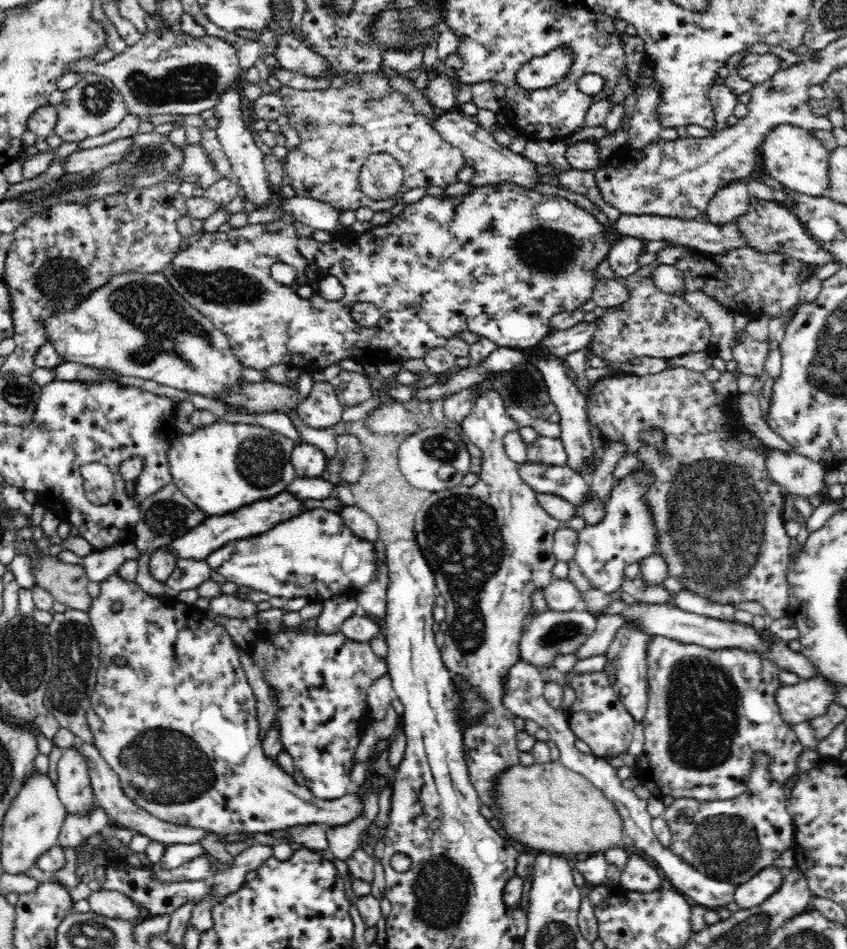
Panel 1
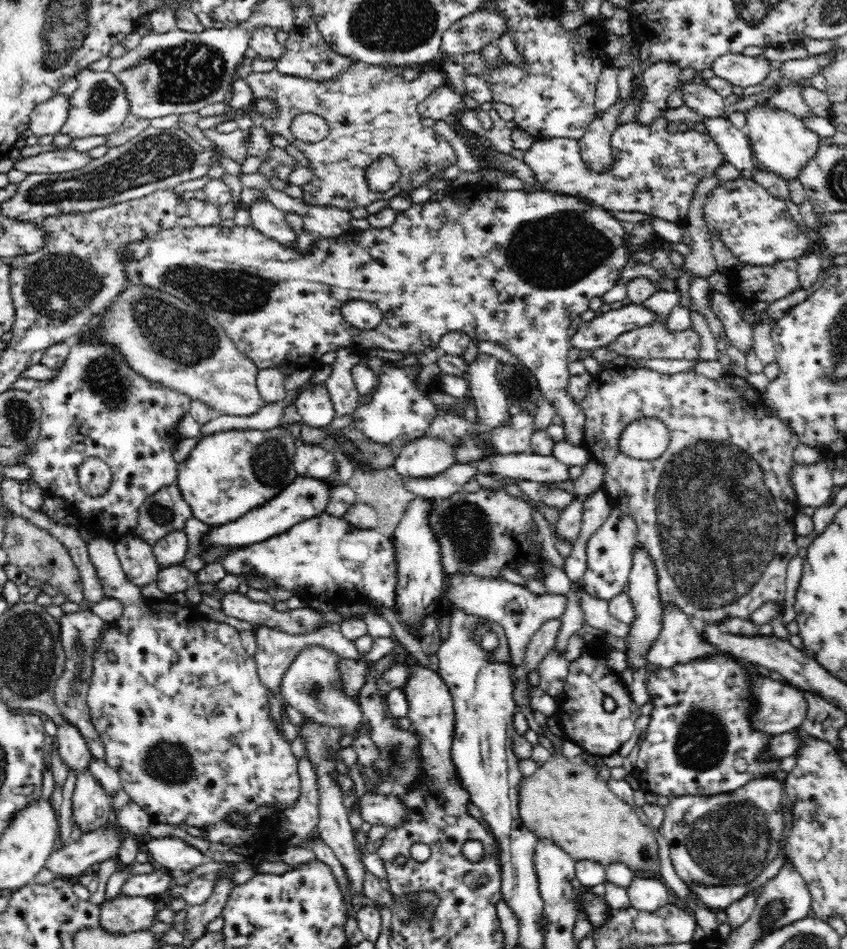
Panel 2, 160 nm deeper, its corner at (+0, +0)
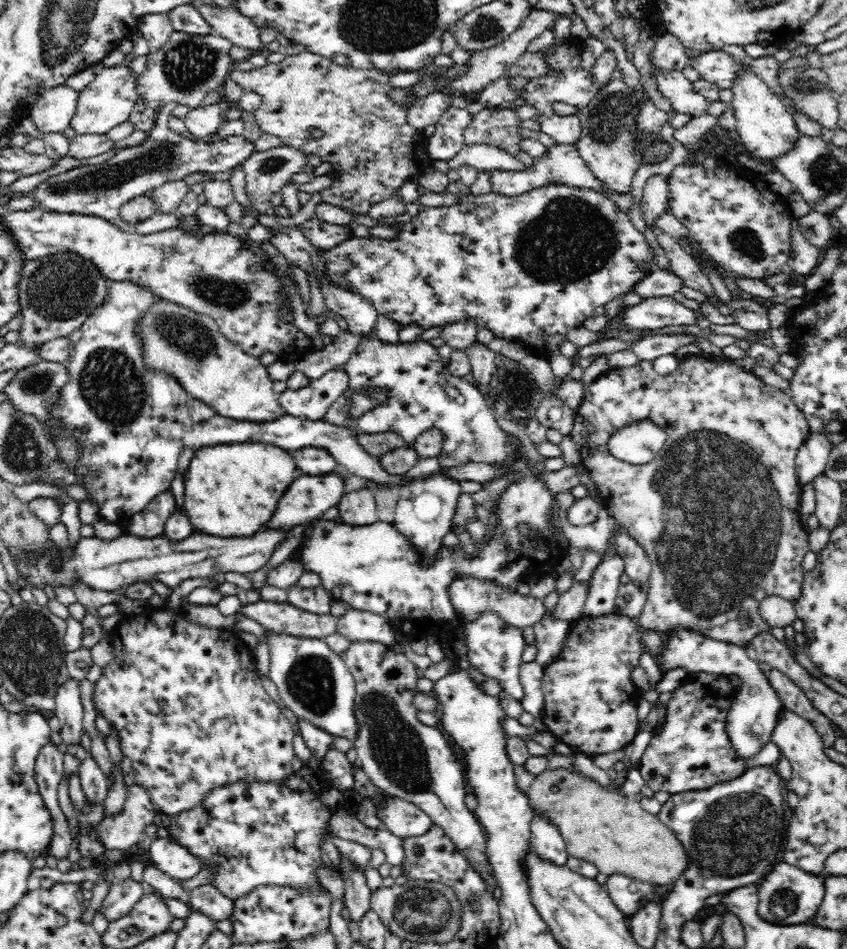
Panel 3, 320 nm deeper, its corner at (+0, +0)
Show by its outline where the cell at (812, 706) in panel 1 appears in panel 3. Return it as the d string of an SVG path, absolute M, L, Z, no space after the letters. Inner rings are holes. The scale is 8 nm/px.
M674 630L665 638L665 644L666 652L662 661L668 670L685 668L690 674L738 675L742 679L742 688L726 714L726 735L732 743L732 752L737 754L737 758L746 762L756 757L758 752L768 744L780 711L783 710L782 702L758 667L757 660L745 648L717 642L692 630Z

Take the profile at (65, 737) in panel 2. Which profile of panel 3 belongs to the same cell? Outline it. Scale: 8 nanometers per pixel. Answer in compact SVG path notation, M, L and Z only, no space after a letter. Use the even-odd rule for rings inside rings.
M70 678L62 684L55 697L54 717L58 717L60 736L65 744L80 744L83 728L83 705L80 684Z

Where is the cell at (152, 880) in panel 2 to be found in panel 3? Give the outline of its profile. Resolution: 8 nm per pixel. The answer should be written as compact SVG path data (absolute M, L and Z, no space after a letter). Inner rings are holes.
M131 878L123 882L114 882L109 886L106 898L102 900L99 909L108 922L121 919L126 916L135 904L141 900L141 896L146 892L148 886L144 882L136 882Z

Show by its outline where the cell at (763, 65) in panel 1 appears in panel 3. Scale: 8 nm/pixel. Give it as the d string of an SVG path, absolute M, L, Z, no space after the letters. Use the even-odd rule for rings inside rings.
M706 50L696 56L688 56L686 65L696 70L700 79L728 89L740 70L740 63L722 50Z

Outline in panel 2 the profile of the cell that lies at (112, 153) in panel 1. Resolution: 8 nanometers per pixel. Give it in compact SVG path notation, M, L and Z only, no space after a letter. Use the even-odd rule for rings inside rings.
M59 146L54 152L42 152L36 156L18 158L13 161L13 169L30 174L63 174L80 170L90 162L85 153L80 154L73 148Z

